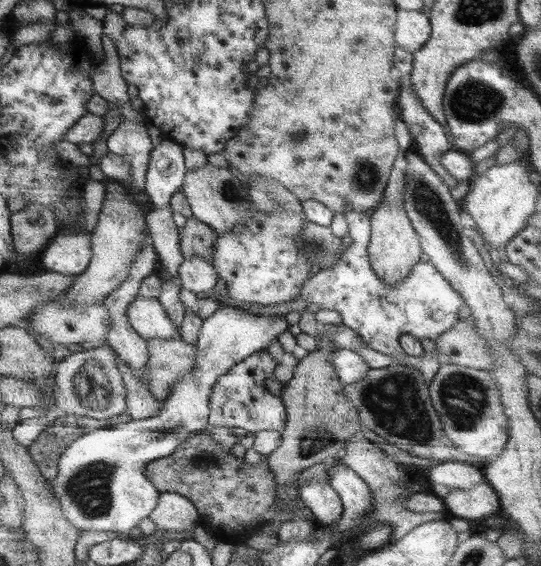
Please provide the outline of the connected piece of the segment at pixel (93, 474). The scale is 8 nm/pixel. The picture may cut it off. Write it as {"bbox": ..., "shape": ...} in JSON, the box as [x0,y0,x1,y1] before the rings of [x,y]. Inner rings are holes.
{"bbox":[53,308,290,536],"shape":[[[221,308],[203,321],[193,369],[175,383],[171,393],[160,404],[159,413],[151,418],[131,418],[111,428],[92,430],[77,437],[59,457],[53,490],[63,506],[65,518],[81,531],[118,532],[126,536],[147,518],[157,506],[160,495],[145,477],[145,466],[177,450],[185,438],[208,426],[210,397],[221,374],[229,372],[251,354],[268,348],[290,326],[277,316],[253,316],[233,308]]]}

